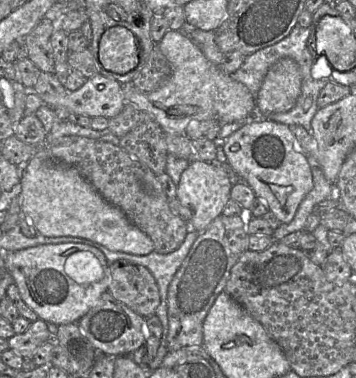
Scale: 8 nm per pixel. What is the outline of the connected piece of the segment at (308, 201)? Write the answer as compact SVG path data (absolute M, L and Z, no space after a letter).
M308 160L308 162L311 166L313 188L300 203L293 220L287 224L281 223L274 230L272 237L275 241L280 241L290 233L304 231L307 218L318 203L337 199L335 185L326 179L317 160Z

